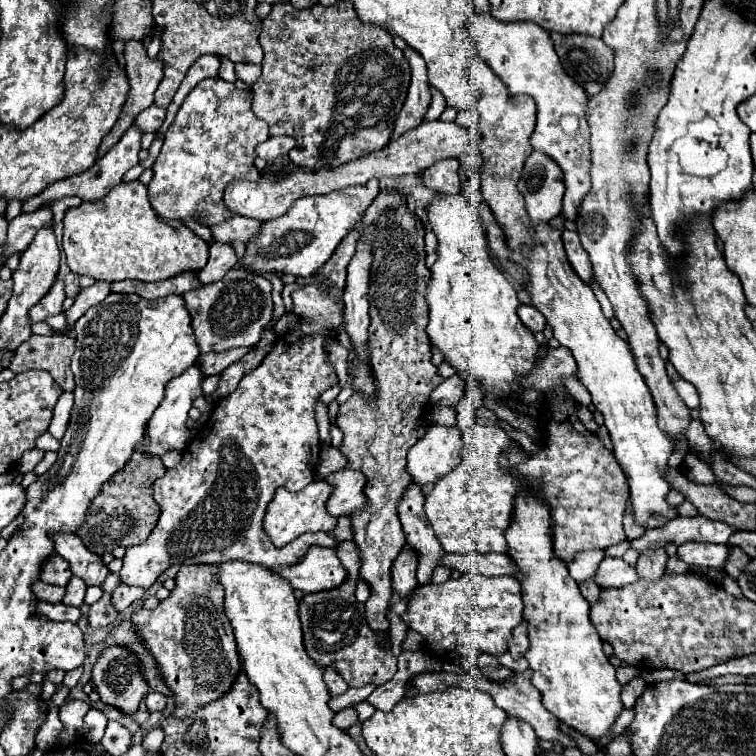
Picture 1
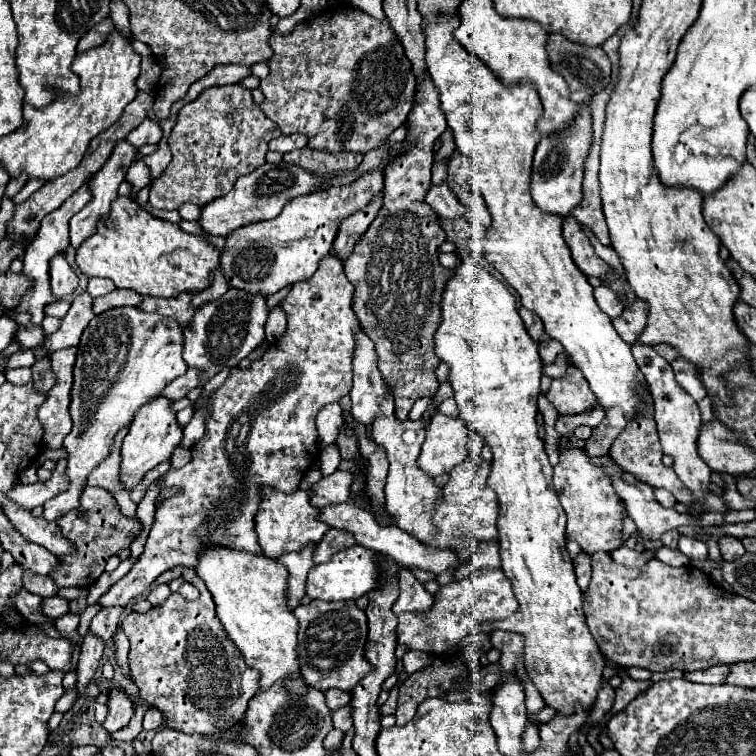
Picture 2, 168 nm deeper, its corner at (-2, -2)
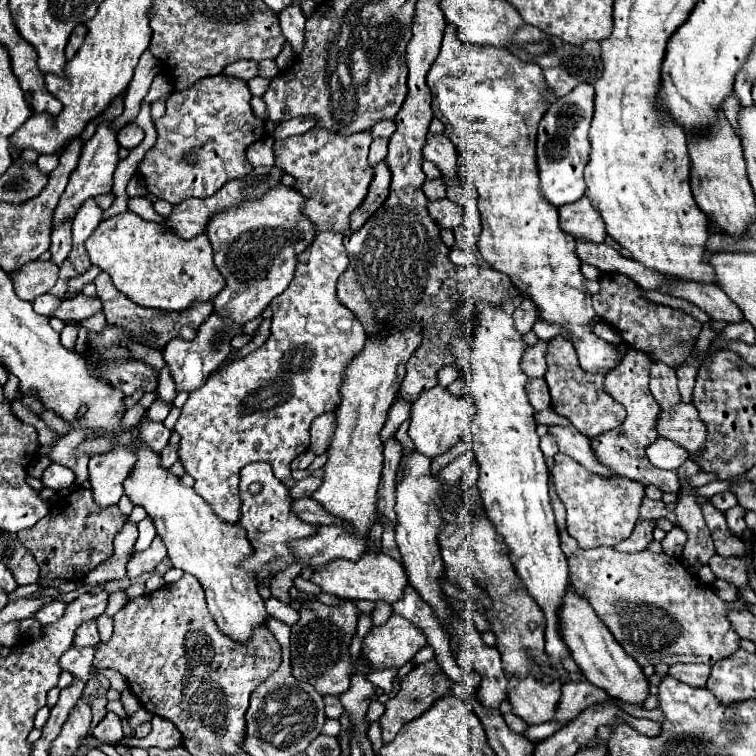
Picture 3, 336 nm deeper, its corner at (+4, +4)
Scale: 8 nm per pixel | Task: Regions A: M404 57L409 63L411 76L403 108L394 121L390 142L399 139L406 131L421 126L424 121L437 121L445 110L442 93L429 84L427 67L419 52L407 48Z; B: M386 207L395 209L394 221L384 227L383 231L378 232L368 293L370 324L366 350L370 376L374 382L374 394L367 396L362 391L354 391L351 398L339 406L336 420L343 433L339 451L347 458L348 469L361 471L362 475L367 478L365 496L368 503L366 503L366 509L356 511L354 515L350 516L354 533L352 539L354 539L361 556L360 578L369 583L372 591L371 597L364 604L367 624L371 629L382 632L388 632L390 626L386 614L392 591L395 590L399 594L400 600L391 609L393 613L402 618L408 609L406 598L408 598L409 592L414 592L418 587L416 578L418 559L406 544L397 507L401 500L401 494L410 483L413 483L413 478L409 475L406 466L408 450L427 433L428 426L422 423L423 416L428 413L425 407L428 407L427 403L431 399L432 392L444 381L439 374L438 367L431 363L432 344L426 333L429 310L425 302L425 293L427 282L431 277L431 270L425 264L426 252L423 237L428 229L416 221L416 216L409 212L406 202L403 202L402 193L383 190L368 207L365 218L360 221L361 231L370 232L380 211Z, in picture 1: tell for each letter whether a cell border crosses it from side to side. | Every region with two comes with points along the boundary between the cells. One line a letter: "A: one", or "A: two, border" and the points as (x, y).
A: two, border (430, 85), (428, 87), (431, 95), (430, 102), (422, 117), (424, 119)
B: two, border (405, 543), (392, 561), (389, 569), (391, 586), (394, 589)

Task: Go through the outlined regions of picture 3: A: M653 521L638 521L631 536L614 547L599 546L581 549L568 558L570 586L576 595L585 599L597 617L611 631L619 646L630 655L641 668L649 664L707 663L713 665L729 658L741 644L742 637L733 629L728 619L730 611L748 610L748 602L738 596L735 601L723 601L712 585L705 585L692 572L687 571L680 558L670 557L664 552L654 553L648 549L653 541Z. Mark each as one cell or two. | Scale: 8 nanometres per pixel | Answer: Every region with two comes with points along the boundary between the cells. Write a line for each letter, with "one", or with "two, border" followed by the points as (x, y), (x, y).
A: two, border (613, 548), (622, 553), (636, 553), (645, 548), (647, 549)

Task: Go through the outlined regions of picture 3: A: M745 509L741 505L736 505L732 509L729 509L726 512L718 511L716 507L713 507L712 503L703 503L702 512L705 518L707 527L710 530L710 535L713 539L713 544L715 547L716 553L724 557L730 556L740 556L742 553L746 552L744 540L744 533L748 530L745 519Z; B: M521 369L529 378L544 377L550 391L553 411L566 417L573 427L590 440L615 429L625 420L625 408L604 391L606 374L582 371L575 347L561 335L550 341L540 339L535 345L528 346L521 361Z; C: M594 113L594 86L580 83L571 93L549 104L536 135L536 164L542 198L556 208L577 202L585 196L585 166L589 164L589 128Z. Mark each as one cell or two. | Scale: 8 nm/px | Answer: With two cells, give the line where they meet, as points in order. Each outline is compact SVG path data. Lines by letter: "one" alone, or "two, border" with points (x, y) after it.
A: two, border (725, 512), (726, 525), (741, 539)
B: two, border (549, 341), (546, 350), (547, 368), (544, 376)
C: one

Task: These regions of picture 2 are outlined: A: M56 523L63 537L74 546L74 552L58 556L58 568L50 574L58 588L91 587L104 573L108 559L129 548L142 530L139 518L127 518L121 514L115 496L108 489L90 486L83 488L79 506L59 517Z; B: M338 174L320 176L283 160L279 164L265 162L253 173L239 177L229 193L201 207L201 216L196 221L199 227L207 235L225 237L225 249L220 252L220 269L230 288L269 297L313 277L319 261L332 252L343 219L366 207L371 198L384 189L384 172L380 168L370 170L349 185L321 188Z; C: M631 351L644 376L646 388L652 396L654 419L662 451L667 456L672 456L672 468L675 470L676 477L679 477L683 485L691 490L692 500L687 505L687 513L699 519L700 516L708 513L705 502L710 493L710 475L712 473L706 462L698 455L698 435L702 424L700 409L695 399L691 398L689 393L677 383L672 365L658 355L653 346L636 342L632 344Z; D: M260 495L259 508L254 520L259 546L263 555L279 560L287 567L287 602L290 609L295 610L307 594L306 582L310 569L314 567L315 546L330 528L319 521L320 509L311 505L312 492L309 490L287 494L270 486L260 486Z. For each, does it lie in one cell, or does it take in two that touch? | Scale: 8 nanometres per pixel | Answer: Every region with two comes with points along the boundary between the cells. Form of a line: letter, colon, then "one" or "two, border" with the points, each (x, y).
A: one
B: two, border (320, 189), (296, 196), (273, 218), (243, 224), (232, 230), (225, 237)
C: one
D: two, border (316, 543), (311, 542), (299, 551), (283, 553), (278, 559)

